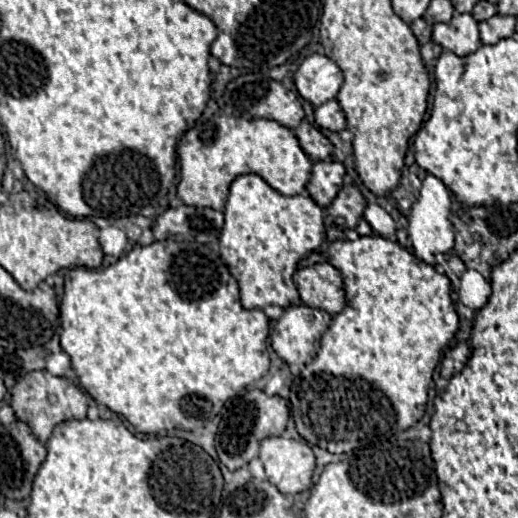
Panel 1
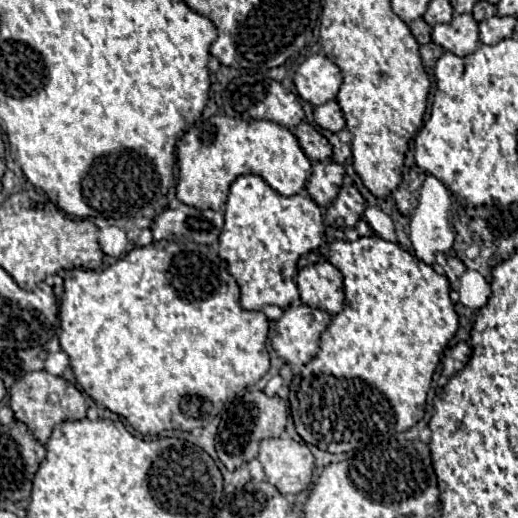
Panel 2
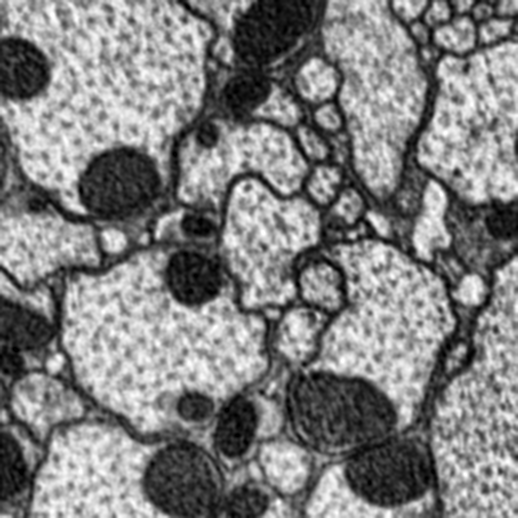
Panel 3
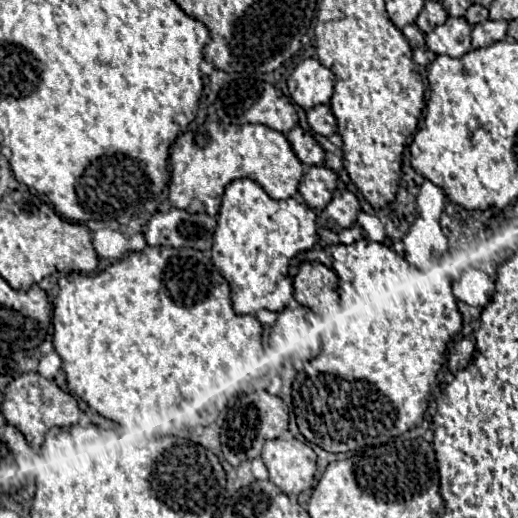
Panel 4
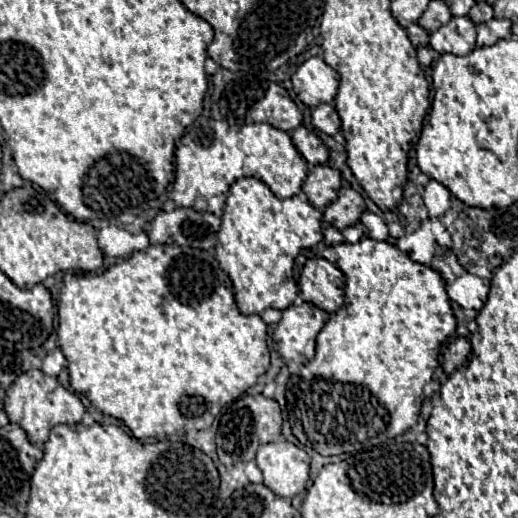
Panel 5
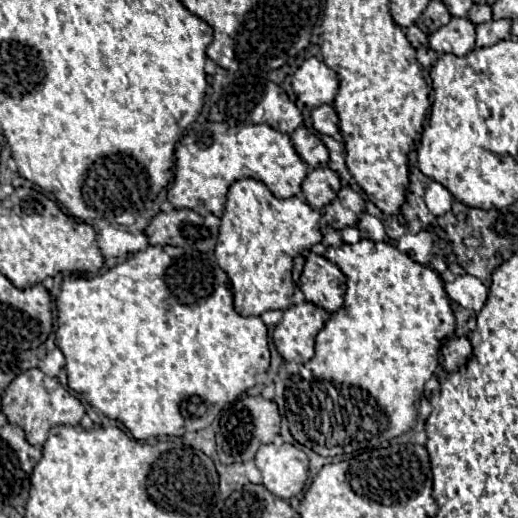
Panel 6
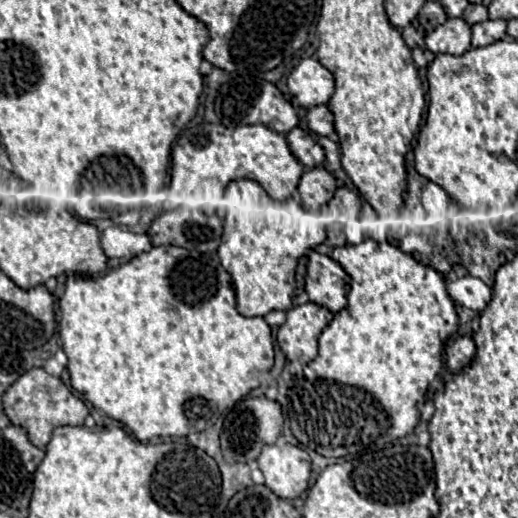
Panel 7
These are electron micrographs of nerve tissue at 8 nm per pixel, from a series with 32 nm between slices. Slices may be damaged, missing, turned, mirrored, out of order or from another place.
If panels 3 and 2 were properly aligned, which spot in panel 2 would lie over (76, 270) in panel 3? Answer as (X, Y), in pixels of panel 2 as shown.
(76, 270)

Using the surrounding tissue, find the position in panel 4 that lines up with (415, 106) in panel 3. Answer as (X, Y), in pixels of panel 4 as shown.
(410, 108)

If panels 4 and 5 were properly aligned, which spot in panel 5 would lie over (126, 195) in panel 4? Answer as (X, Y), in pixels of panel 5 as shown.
(131, 193)

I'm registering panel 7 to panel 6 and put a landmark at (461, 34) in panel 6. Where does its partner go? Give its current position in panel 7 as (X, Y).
(457, 34)

